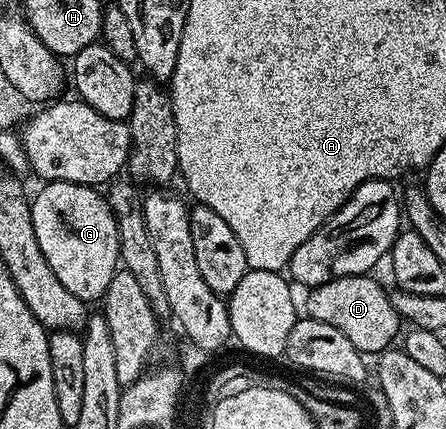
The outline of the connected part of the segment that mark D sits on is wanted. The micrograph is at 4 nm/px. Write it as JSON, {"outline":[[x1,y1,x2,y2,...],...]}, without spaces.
{"outline":[[372,274,343,276,342,278,334,278,322,286,311,289,307,293,307,319,326,322,326,326,334,326,334,330,338,330,341,334,346,334,346,338,350,338,350,342,354,342,354,346,361,354,369,354,368,352,379,354,389,351,395,345,392,343,395,340,397,343,398,337,401,335,402,321,398,313,394,310,389,289,384,289,374,277,375,275]]}

